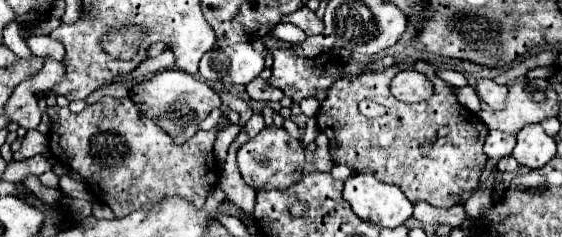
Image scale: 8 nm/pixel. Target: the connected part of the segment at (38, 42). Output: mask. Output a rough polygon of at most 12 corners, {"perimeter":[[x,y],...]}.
{"perimeter":[[30,36],[34,56],[64,60],[64,46],[50,36]]}

